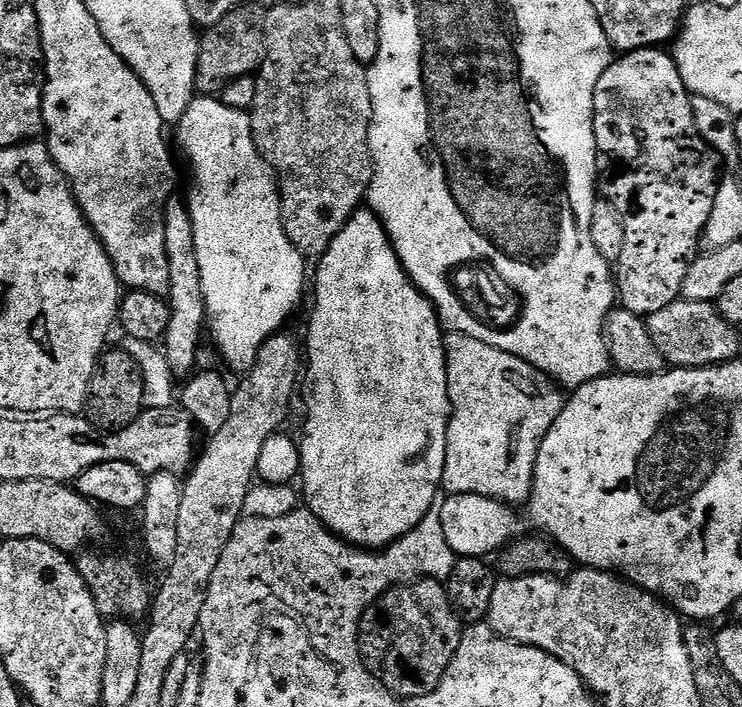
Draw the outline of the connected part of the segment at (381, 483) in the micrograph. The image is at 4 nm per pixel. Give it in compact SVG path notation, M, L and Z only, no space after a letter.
M358 210L352 219L342 226L342 230L330 242L326 254L319 257L316 268L316 305L312 308L312 321L308 324L308 344L306 340L306 384L308 393L304 404L308 407L308 425L304 428L304 440L300 445L300 474L304 480L302 500L307 511L312 512L341 540L355 544L365 550L387 548L412 530L424 518L432 506L437 503L436 495L441 495L446 466L446 446L448 445L448 421L452 418L452 403L448 397L448 367L444 349L445 329L440 322L436 307L431 304L423 292L413 284L406 274L398 254L394 250L388 231L382 221L370 210Z

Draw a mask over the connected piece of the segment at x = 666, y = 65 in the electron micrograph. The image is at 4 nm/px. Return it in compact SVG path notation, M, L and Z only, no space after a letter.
M643 48L637 52L625 52L619 58L613 59L612 63L598 78L598 86L594 86L594 134L596 135L596 150L601 157L609 156L616 163L616 168L608 172L608 177L602 180L602 196L609 204L616 207L616 212L624 224L626 230L626 246L622 250L622 258L618 262L618 300L627 312L633 312L635 316L645 318L653 316L658 310L670 306L675 300L681 299L683 283L686 282L687 272L691 270L694 260L701 251L701 236L703 228L710 219L710 212L714 210L716 190L722 177L722 160L715 149L700 136L696 129L694 112L691 110L691 95L688 87L684 84L682 74L678 70L675 59L668 56L667 51L660 48Z

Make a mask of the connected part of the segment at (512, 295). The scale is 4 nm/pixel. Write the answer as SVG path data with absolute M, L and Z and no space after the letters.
M472 256L472 260L456 260L456 264L448 264L444 268L444 280L450 282L452 289L458 294L462 306L466 306L466 315L471 320L480 320L480 325L493 334L510 334L524 324L524 316L528 316L528 296L496 268L493 260L484 260L484 256Z

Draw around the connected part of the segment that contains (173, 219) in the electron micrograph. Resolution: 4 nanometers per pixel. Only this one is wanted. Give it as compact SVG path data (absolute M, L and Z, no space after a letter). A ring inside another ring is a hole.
M178 198L170 199L166 206L164 221L166 222L166 256L170 258L170 290L166 299L172 313L170 326L162 341L162 351L170 362L172 375L184 378L197 367L195 364L200 356L200 335L205 335L206 332L202 270L198 270L198 249L194 246L194 222L189 205L185 201L183 204Z

